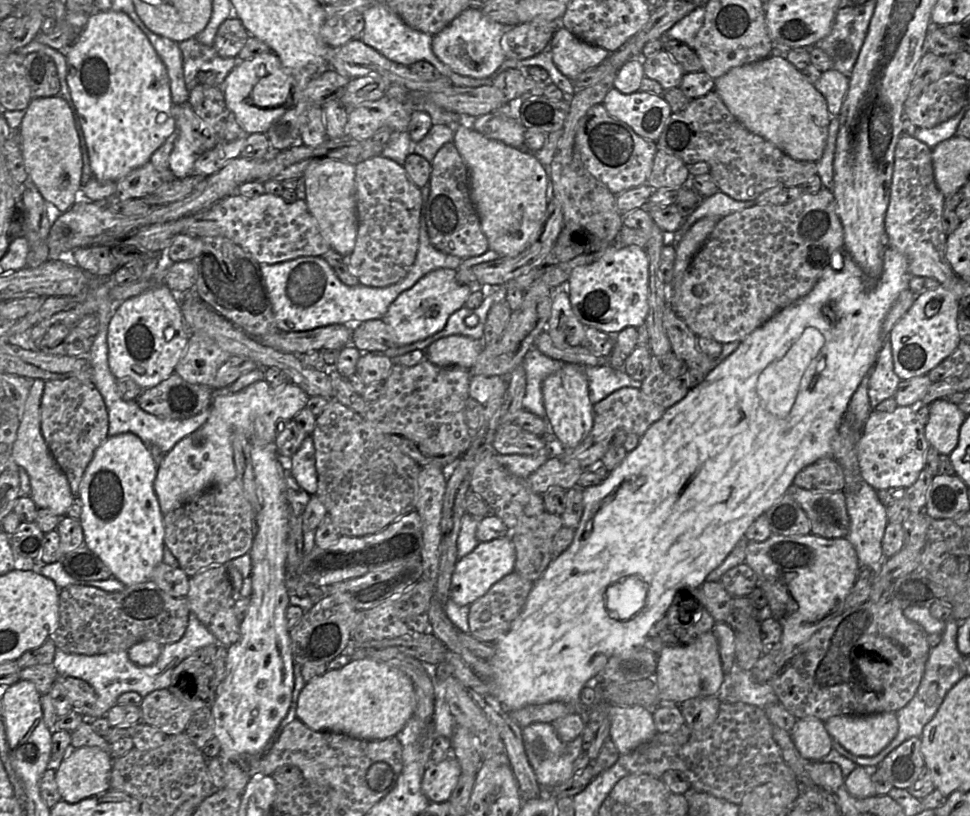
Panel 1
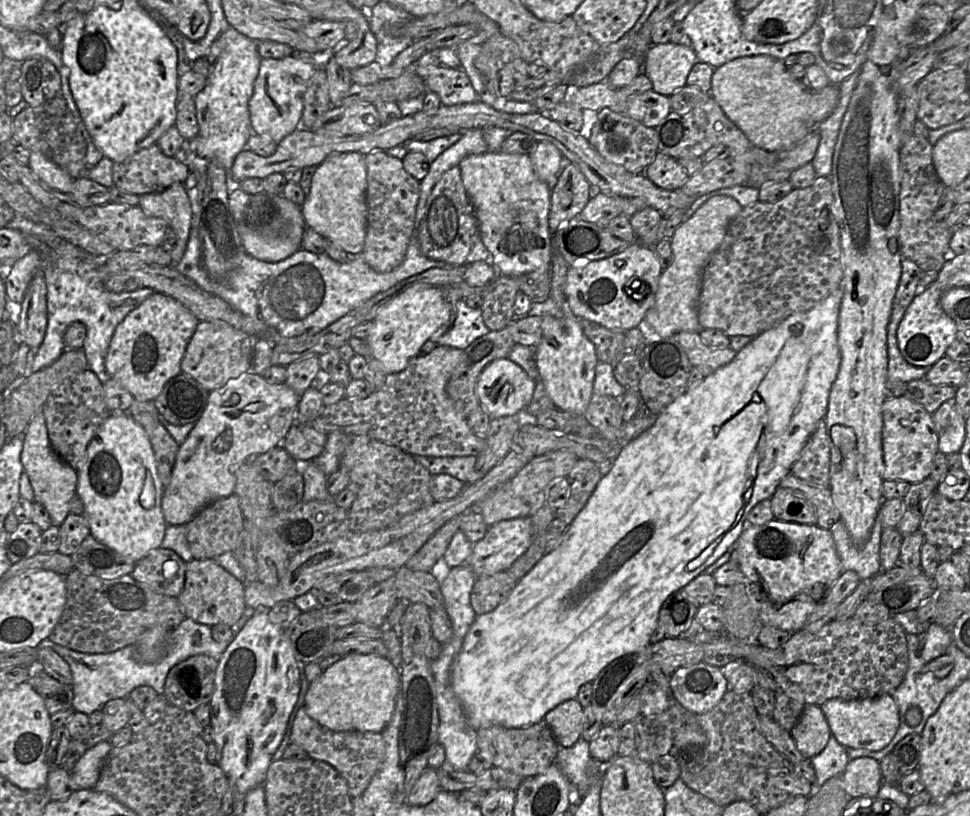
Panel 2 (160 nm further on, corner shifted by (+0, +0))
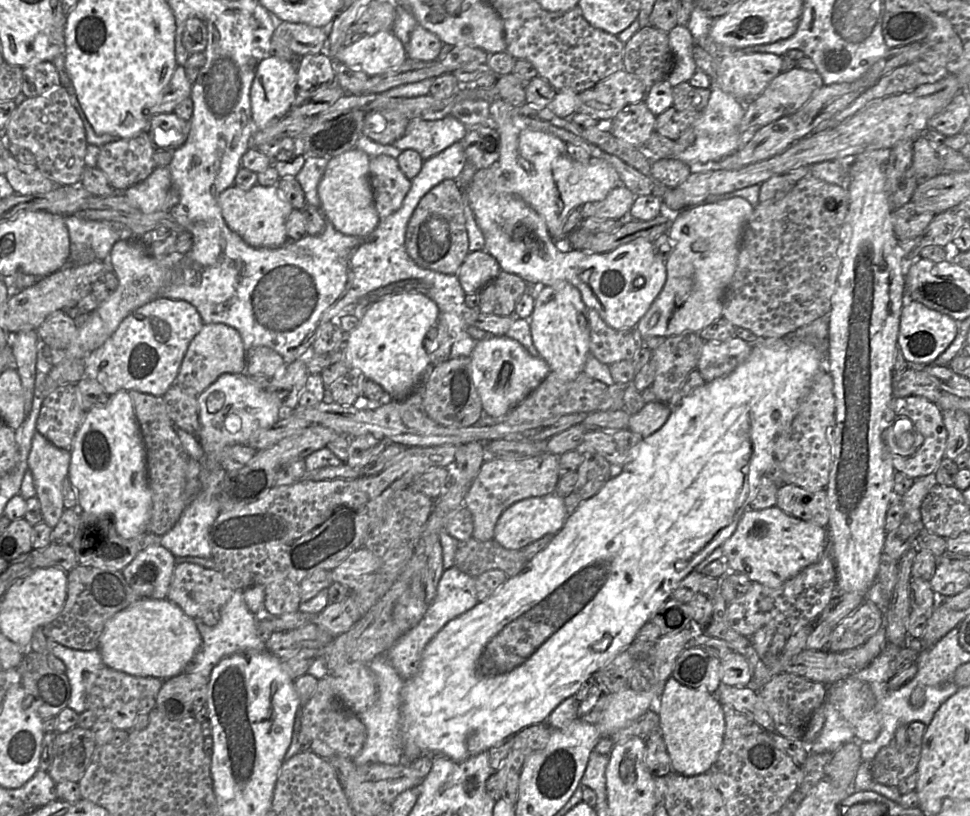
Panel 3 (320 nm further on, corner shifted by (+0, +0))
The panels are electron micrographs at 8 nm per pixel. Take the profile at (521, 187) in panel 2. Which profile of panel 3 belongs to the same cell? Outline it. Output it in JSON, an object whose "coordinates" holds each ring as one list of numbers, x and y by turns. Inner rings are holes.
{"coordinates":[[489,168,479,169,470,183,464,187,464,193,483,233,485,250,497,260,501,270,518,275,532,286,552,286,558,282,569,282,579,290,585,306,597,311,608,326,617,330,635,328,666,282,666,262,658,256,653,243,638,238,606,253,583,252,574,249,560,251,541,215,519,196,497,190,492,184,493,171]]}

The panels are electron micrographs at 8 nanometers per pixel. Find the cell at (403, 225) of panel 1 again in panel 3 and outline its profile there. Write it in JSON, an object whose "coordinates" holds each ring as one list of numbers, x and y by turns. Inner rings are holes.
{"coordinates":[[389,155,370,157,370,184,380,219,397,211,411,187,395,158]]}

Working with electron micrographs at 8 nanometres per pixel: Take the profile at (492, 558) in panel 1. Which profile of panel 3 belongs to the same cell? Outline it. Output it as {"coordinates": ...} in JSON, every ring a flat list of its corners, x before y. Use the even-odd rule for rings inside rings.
{"coordinates":[[555,492,541,497,526,498,512,504,501,514,495,525,493,539,506,549,521,550,543,536,557,534,567,517,564,498]]}

